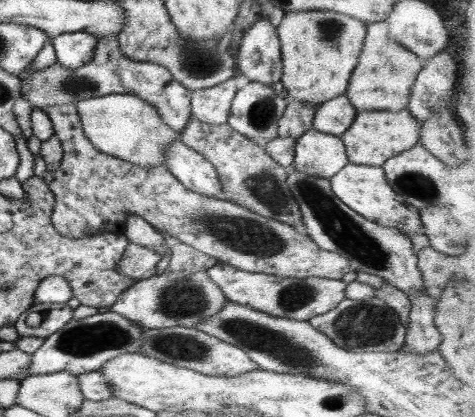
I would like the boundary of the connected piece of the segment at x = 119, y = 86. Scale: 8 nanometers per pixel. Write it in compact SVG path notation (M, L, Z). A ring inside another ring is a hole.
M95 36L97 44L93 60L76 69L68 69L58 62L49 67L32 71L31 65L19 75L21 96L30 101L30 105L38 109L46 109L49 105L75 104L90 97L109 94L131 94L140 97L153 105L164 123L179 135L187 126L191 115L192 90L186 89L163 65L135 62L122 55L117 38Z

